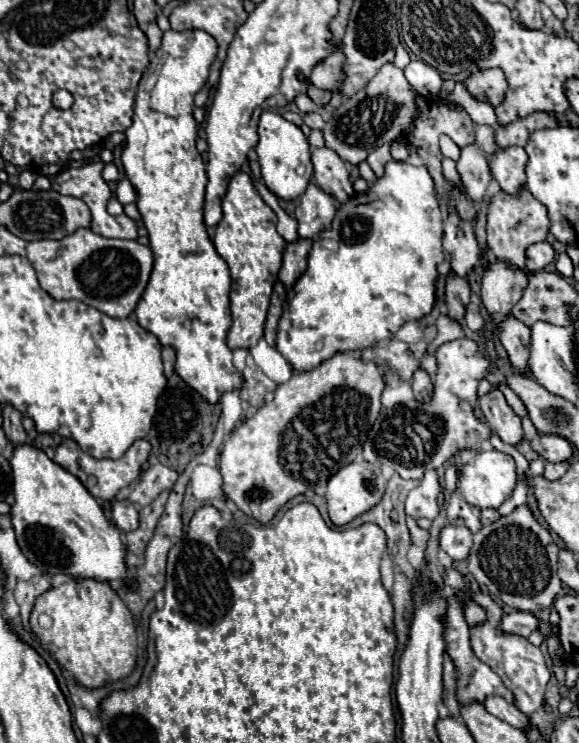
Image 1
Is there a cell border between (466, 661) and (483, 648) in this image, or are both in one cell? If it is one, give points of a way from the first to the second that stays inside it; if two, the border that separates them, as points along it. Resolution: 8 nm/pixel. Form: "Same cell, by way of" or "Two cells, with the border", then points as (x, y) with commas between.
Two cells, with the border (470, 628), (470, 642), (474, 654), (498, 674), (504, 686), (507, 686), (508, 690), (512, 691), (514, 695), (512, 704)

